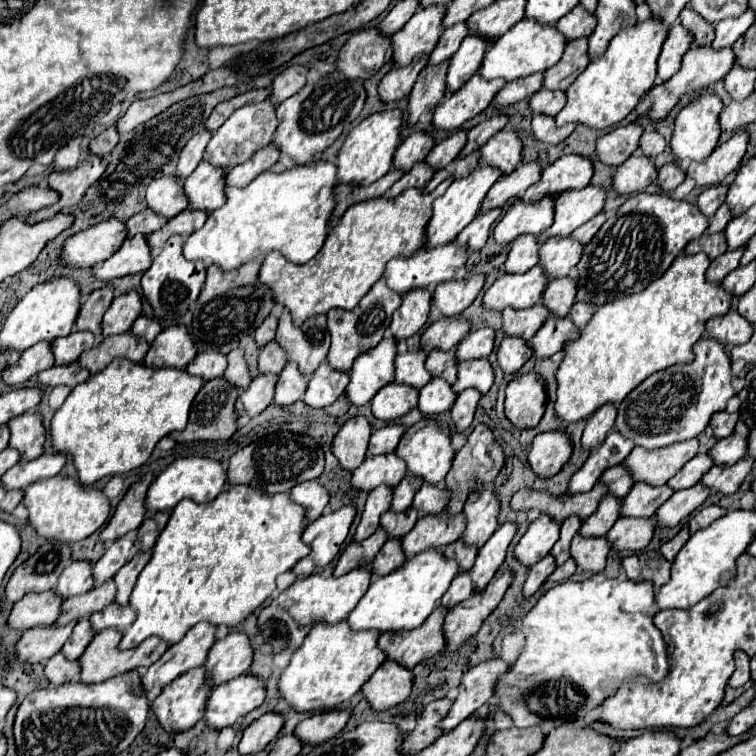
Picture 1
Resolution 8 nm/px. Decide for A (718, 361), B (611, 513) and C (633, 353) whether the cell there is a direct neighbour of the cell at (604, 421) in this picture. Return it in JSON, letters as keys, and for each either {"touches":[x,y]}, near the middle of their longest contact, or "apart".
{"A":{"touches":[615,418]},"B":"apart","C":{"touches":[600,407]}}

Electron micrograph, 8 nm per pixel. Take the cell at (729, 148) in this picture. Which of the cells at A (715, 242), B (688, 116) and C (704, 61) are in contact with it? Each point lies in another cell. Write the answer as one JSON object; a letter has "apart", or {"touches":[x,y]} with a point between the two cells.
{"A":"apart","B":{"touches":[704,159]},"C":"apart"}

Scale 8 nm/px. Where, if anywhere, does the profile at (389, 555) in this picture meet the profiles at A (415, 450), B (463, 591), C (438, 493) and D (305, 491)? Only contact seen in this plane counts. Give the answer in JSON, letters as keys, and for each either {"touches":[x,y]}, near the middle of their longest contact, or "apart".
{"A":"apart","B":"apart","C":"apart","D":"apart"}

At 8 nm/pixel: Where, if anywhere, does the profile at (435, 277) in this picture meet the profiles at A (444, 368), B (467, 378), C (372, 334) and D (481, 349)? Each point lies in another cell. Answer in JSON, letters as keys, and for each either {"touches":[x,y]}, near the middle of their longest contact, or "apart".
{"A":"apart","B":"apart","C":{"touches":[389,287]},"D":"apart"}

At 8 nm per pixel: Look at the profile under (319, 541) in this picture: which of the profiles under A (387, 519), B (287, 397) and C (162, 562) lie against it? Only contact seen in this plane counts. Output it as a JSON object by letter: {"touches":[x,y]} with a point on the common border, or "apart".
{"A":"apart","B":"apart","C":{"touches":[307,545]}}

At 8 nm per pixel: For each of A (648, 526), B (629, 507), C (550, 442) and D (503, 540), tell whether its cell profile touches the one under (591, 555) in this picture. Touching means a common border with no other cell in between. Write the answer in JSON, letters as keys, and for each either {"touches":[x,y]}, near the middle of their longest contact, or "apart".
{"A":{"touches":[608,542]},"B":"apart","C":"apart","D":"apart"}

